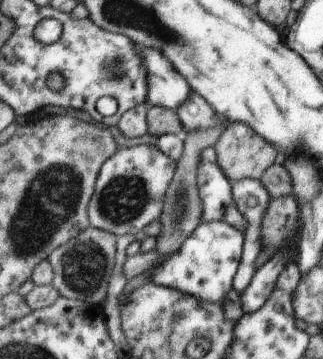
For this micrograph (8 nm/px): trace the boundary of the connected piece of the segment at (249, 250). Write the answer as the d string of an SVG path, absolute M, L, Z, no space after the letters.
M244 179L231 185L234 205L245 220L244 246L240 268L233 280L233 289L240 295L252 282L256 258L263 249L261 230L266 209L272 197L260 180Z

